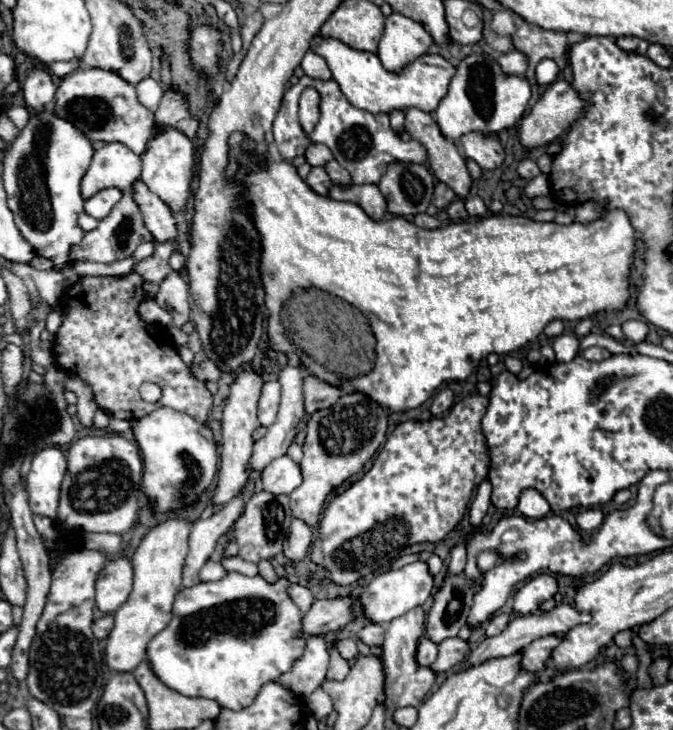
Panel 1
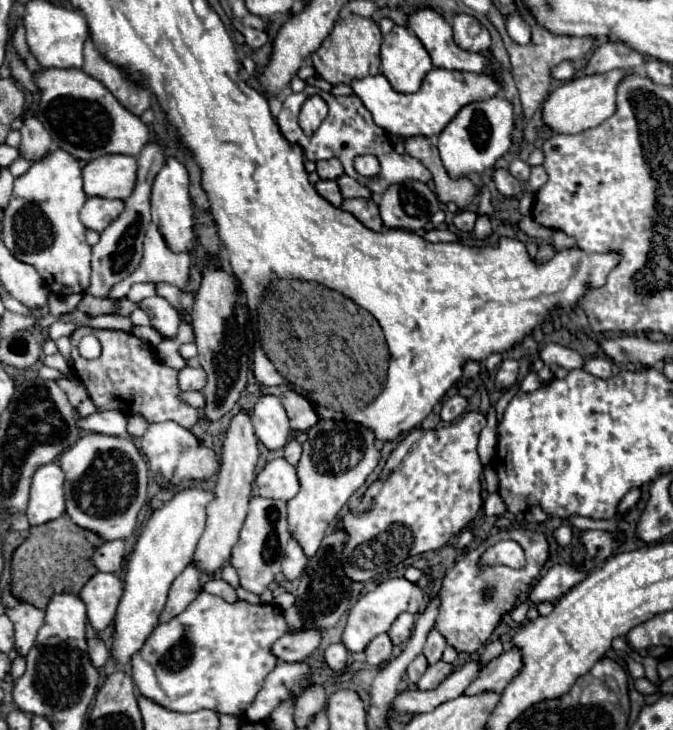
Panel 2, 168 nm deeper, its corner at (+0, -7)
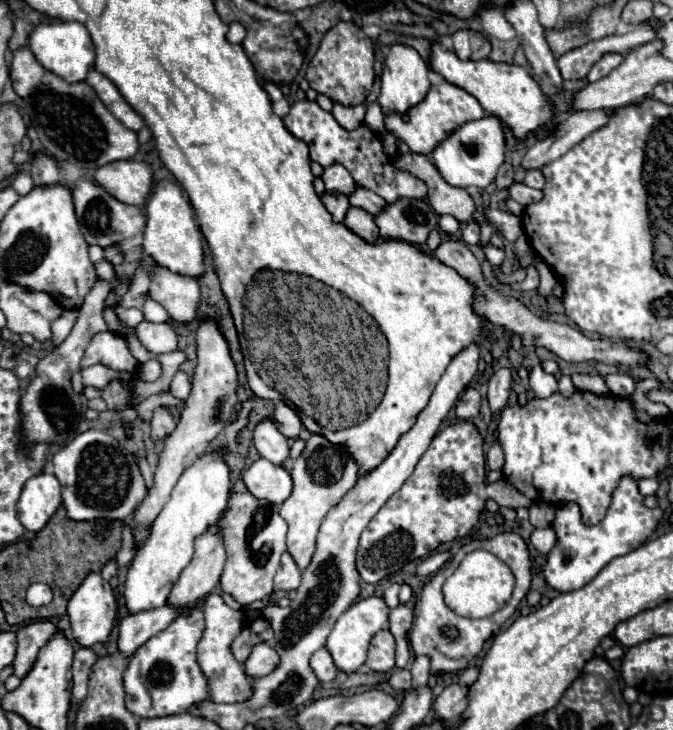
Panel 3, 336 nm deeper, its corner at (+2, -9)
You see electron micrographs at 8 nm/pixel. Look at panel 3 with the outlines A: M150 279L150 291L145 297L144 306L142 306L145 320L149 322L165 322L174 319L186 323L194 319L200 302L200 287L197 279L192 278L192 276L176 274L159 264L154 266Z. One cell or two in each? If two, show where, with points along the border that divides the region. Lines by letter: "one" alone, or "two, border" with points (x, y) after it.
A: two, border (148, 294), (164, 309), (170, 318)

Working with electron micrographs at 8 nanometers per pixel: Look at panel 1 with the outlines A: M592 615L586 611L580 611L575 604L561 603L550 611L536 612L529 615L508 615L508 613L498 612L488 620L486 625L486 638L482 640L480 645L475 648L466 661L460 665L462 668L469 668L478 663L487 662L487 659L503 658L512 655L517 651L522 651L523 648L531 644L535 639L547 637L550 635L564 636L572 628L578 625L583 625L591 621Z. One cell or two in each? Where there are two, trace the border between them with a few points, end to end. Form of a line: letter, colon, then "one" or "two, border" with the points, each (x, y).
A: two, border (511, 616), (500, 632), (486, 636)

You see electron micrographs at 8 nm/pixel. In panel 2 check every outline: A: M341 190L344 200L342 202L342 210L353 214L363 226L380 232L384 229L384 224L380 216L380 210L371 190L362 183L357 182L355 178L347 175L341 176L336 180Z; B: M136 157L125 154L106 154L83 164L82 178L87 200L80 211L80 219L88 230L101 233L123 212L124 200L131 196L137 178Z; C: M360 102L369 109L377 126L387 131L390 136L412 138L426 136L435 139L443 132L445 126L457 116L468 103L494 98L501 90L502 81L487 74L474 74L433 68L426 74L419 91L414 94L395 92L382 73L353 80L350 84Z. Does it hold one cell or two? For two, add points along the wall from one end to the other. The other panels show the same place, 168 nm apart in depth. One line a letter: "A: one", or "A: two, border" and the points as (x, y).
A: two, border (373, 198), (353, 197), (344, 199)
B: two, border (88, 197), (98, 195), (100, 197), (123, 200)
C: one

